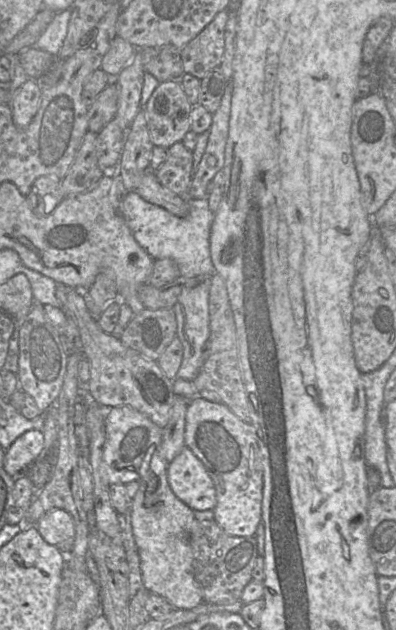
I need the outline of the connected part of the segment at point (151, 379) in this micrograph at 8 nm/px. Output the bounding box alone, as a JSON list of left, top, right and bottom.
[56,284,177,430]

